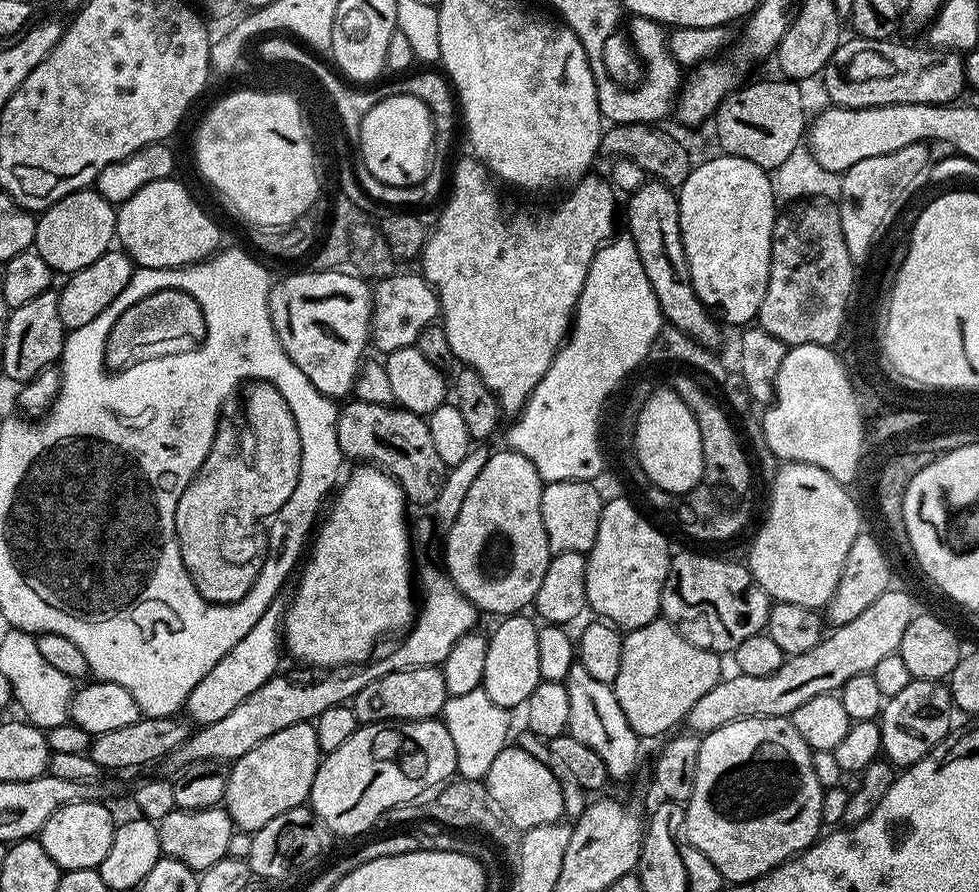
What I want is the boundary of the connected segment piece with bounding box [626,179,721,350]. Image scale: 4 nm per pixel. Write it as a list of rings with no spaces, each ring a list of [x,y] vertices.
[[[649,179],[640,189],[631,193],[627,200],[626,232],[631,236],[634,246],[638,246],[638,258],[642,258],[642,270],[646,270],[646,278],[650,278],[650,286],[658,298],[661,317],[708,349],[715,349],[715,344],[720,340],[721,325],[713,319],[709,309],[704,307],[692,285],[686,254],[682,246],[680,202],[677,193],[667,184]]]

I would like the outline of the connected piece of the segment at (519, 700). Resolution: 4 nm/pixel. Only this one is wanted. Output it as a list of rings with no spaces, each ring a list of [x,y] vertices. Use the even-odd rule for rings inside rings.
[[[531,615],[505,616],[487,637],[485,674],[482,689],[498,706],[510,710],[519,704],[527,704],[530,694],[541,682],[538,670],[538,624]]]

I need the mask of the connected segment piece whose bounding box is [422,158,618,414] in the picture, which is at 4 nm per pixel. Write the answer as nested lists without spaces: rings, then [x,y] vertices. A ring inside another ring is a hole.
[[[475,158],[469,160],[455,161],[454,167],[450,172],[450,191],[447,193],[448,205],[440,212],[440,217],[436,220],[436,229],[427,233],[427,240],[424,243],[422,261],[424,260],[424,269],[422,275],[428,281],[429,286],[436,292],[436,297],[440,303],[439,319],[442,321],[446,330],[446,339],[450,341],[450,350],[454,350],[457,361],[463,367],[472,368],[482,378],[484,385],[489,388],[496,396],[496,401],[500,404],[501,413],[518,414],[524,409],[524,404],[530,398],[534,386],[542,382],[546,370],[550,370],[552,360],[556,353],[560,351],[566,337],[569,335],[572,327],[572,321],[576,314],[576,303],[582,294],[582,286],[586,282],[586,274],[590,270],[590,262],[594,254],[613,235],[612,227],[616,224],[616,199],[617,193],[614,191],[611,183],[595,174],[589,174],[577,184],[572,185],[565,200],[557,202],[553,208],[531,208],[528,204],[511,204],[508,200],[500,197],[497,181],[494,179],[488,167],[480,163]]]

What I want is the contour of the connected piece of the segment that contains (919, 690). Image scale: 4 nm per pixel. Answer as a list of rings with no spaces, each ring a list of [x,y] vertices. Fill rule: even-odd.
[[[911,680],[899,694],[887,697],[878,717],[882,756],[893,769],[903,770],[926,758],[953,731],[948,711],[953,711],[952,690],[938,680]]]

